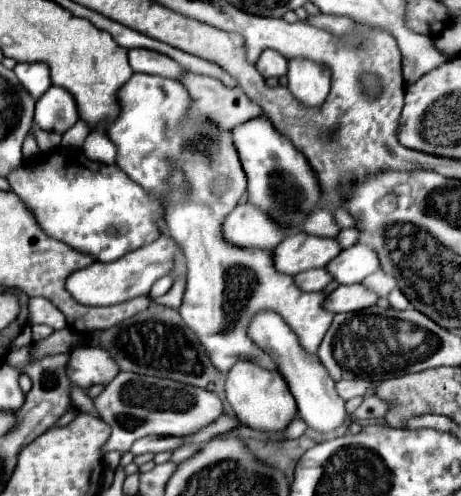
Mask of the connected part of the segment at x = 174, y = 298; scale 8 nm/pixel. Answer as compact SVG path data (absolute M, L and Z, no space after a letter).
M182 273L180 279L174 281L172 289L170 289L166 295L158 297L156 301L162 303L162 305L166 305L166 307L170 307L170 309L180 309L180 305L182 305L182 297L184 297L184 273Z

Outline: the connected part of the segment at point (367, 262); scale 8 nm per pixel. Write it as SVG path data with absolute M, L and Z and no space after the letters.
M354 245L350 249L344 249L338 257L334 257L334 261L330 261L330 265L326 265L326 271L340 285L360 283L364 277L372 275L378 269L378 257L368 245Z

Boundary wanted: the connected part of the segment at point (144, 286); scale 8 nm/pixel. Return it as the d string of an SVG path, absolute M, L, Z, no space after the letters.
M160 235L158 241L144 245L142 249L136 249L134 253L126 253L126 257L120 257L118 261L110 261L110 265L92 263L84 269L70 273L66 279L66 291L82 305L102 307L102 305L124 303L128 299L148 295L156 279L170 275L174 271L176 257L178 257L178 245L170 237Z

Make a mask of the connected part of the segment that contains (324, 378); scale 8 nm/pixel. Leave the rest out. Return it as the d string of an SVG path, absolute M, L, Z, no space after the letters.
M264 309L262 313L256 313L248 325L248 337L266 353L270 353L272 361L276 363L278 373L282 373L284 381L288 383L290 393L296 399L298 405L298 415L308 423L308 427L318 429L318 431L332 431L344 423L348 417L344 411L344 401L336 395L334 391L334 381L326 373L326 367L318 361L316 355L306 353L302 345L298 345L296 333L282 321L282 317L274 311Z

